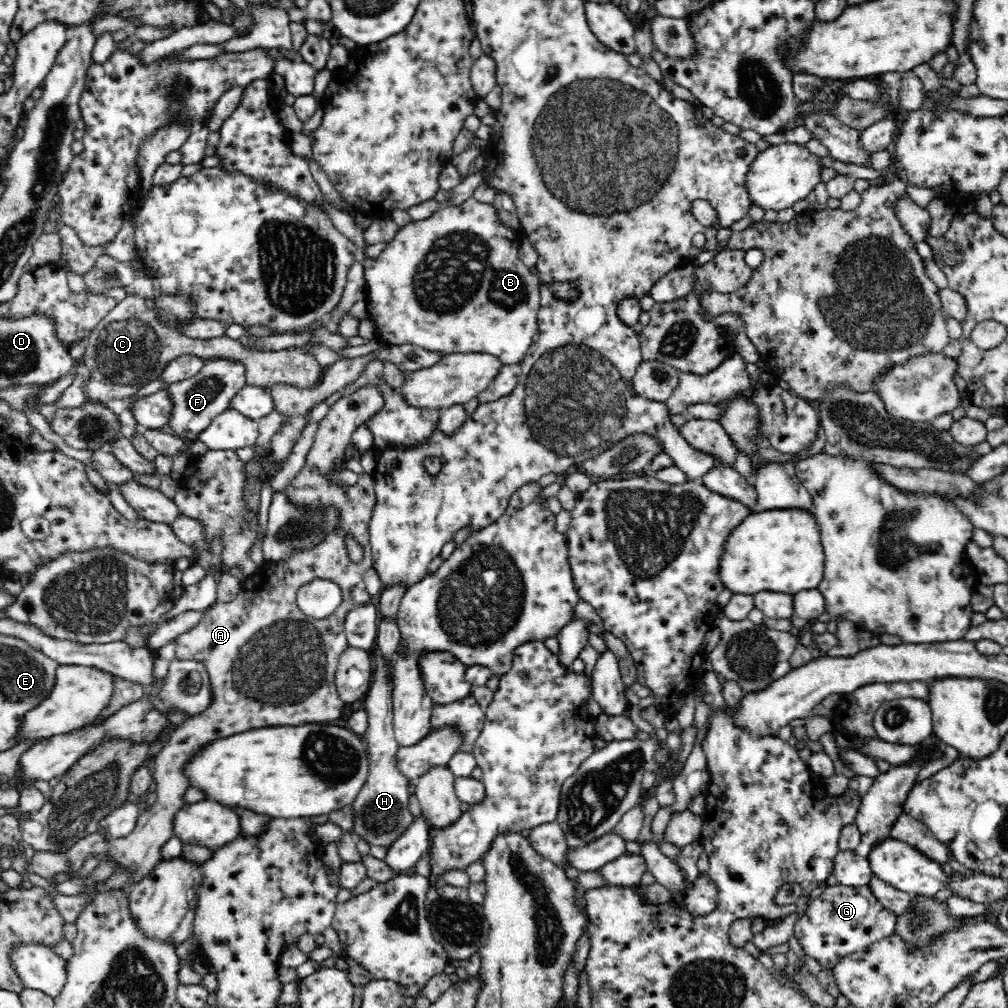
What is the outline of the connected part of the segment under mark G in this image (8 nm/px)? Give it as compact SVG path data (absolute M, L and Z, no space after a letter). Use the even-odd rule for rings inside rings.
M832 882L795 922L794 936L807 956L831 970L843 956L890 938L895 933L896 920L897 915L880 903L868 885L851 887Z

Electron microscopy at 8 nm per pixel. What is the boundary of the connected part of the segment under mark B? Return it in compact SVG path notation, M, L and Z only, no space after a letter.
M472 196L468 200L462 201L462 204L442 206L426 220L409 222L396 233L396 236L377 258L366 258L364 252L358 250L355 261L360 262L364 267L367 314L369 315L369 320L374 321L377 337L385 345L414 344L425 350L445 355L480 352L496 356L504 365L522 363L538 334L537 312L538 308L541 307L541 296L539 293L539 276L536 273L532 273L518 257L520 243L521 238L515 229L508 228L501 223L493 204L479 202Z

